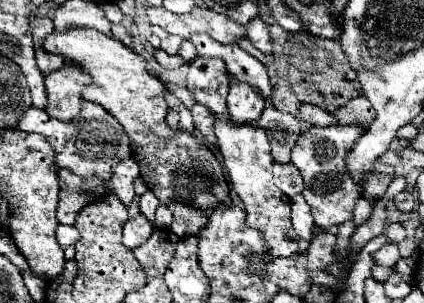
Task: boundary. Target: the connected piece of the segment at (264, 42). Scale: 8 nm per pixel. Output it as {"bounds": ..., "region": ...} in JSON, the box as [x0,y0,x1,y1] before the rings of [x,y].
{"bounds":[246,18,272,54],"region":[[[254,18],[252,22],[246,24],[246,38],[264,54],[272,52],[272,44],[270,44],[270,34],[268,34],[268,26],[264,24],[262,18]]]}

